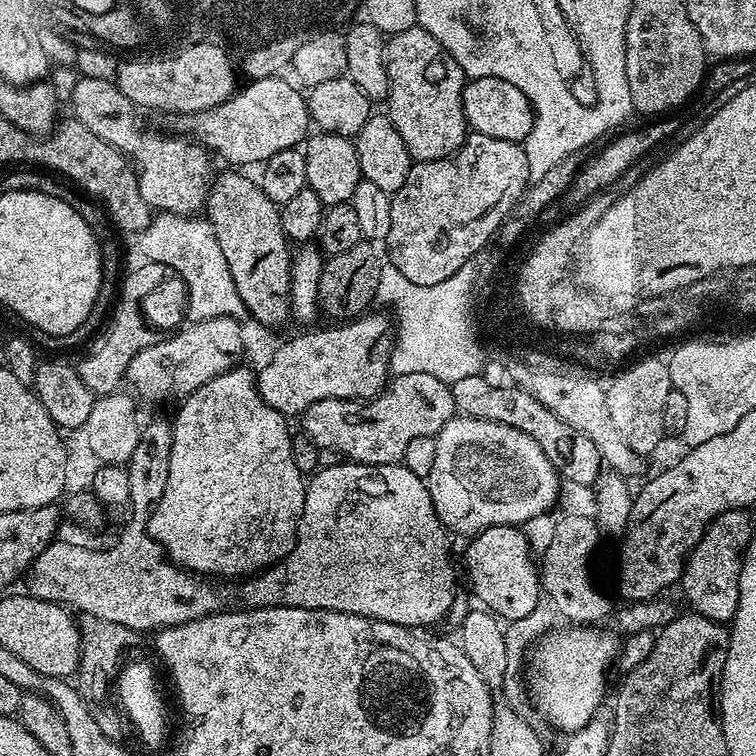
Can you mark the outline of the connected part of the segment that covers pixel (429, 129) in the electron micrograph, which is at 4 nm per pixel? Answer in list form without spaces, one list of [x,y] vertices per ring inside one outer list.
[[[419,26],[410,30],[402,30],[398,34],[388,36],[384,46],[384,57],[388,70],[388,98],[386,114],[394,122],[394,130],[402,134],[402,142],[406,142],[406,150],[413,161],[441,160],[454,155],[468,137],[470,125],[464,113],[464,85],[466,77],[464,71],[450,58],[450,54],[424,28]]]

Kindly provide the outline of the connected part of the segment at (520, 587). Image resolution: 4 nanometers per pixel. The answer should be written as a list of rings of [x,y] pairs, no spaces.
[[[514,524],[490,526],[478,535],[471,537],[467,544],[468,549],[464,552],[464,564],[468,567],[468,580],[472,583],[471,595],[477,601],[480,599],[479,603],[501,621],[526,619],[539,606],[540,596],[542,600],[542,576],[537,565],[536,568],[532,565],[534,556],[523,531]]]

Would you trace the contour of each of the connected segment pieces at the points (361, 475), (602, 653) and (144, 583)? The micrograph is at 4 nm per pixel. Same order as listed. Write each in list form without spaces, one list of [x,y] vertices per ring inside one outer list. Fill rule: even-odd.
[[[336,462],[340,464],[332,464],[327,468],[327,466],[321,467],[319,471],[315,473],[307,481],[305,490],[304,490],[304,505],[302,506],[302,514],[300,515],[300,522],[296,526],[296,545],[292,548],[292,552],[289,556],[284,557],[279,564],[272,565],[271,568],[264,569],[263,572],[253,575],[251,578],[245,579],[244,584],[240,588],[240,600],[245,609],[249,608],[309,608],[310,610],[334,610],[335,612],[353,612],[359,616],[368,616],[372,620],[381,620],[382,622],[390,622],[391,624],[397,624],[403,628],[414,628],[417,630],[427,629],[429,626],[427,624],[436,624],[439,625],[443,621],[447,612],[451,608],[451,604],[454,602],[457,593],[458,586],[456,586],[456,572],[452,569],[452,556],[448,553],[448,539],[450,539],[449,533],[446,531],[443,524],[441,524],[438,514],[434,510],[432,505],[432,499],[430,498],[430,490],[426,483],[425,477],[420,476],[416,472],[411,472],[407,468],[407,463],[401,462],[398,464],[357,464],[355,462]]]
[[[564,626],[556,628],[541,638],[540,644],[532,648],[528,656],[528,684],[532,687],[532,700],[540,711],[540,716],[548,724],[553,724],[563,734],[582,730],[594,714],[605,703],[604,691],[608,688],[608,671],[620,652],[621,637],[615,631],[607,632],[604,626]]]
[[[145,512],[134,513],[132,521],[121,530],[120,537],[109,548],[87,548],[84,544],[60,544],[61,542],[49,544],[46,550],[42,550],[42,554],[38,554],[26,573],[27,595],[65,605],[85,616],[118,622],[118,626],[132,628],[141,634],[152,634],[159,629],[185,624],[221,611],[220,592],[211,584],[213,581],[173,564],[164,547],[148,533],[148,517]]]

